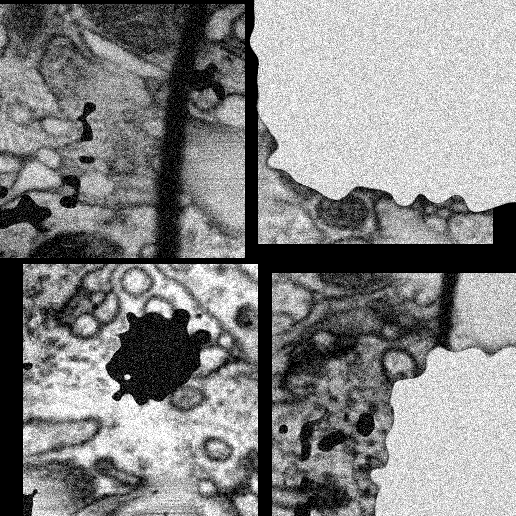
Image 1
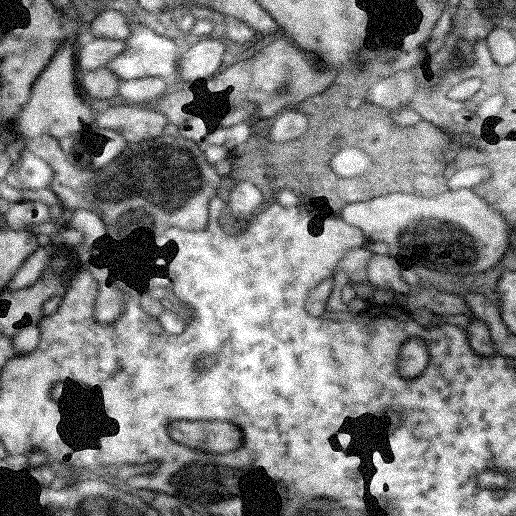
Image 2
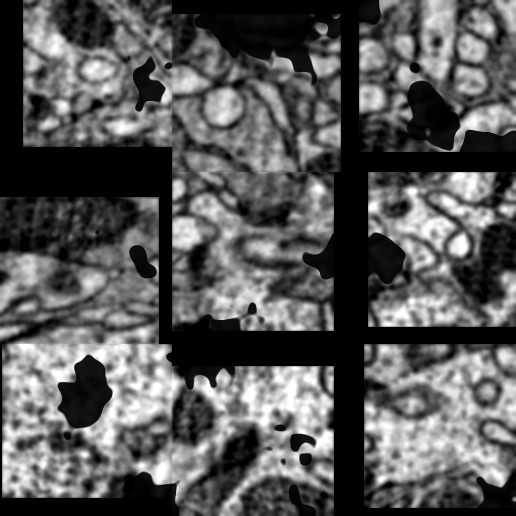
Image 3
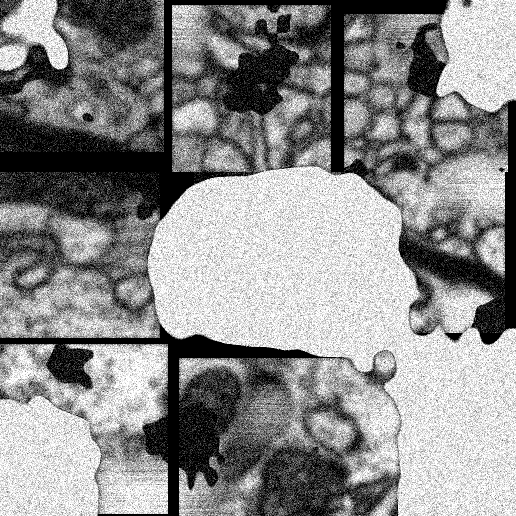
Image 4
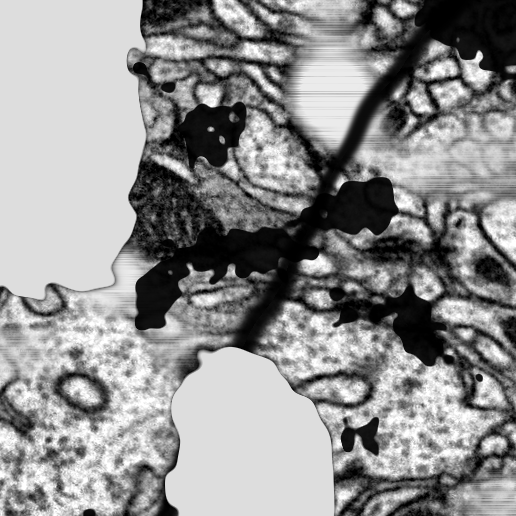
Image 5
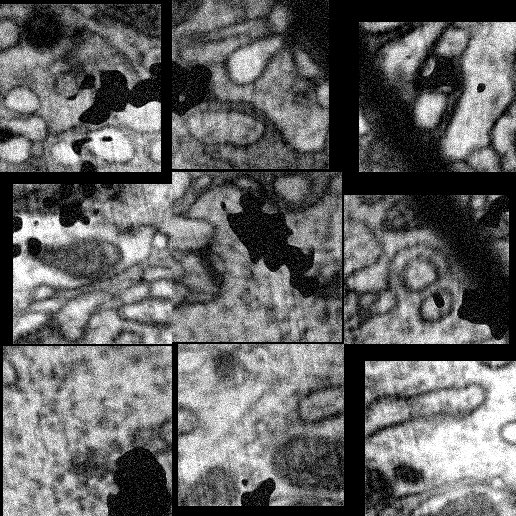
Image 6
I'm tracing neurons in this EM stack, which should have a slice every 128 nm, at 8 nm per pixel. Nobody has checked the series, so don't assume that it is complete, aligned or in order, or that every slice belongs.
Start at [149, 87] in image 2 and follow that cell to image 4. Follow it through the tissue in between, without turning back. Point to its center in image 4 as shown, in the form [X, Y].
[381, 98]

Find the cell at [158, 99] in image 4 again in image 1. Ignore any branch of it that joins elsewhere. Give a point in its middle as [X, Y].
[238, 112]

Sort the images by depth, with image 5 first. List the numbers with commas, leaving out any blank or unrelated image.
5, 4, 3, 6, 1, 2

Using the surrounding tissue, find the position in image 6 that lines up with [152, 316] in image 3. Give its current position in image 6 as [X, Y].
[181, 274]

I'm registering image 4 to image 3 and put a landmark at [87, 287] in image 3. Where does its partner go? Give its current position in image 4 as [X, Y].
[94, 233]

